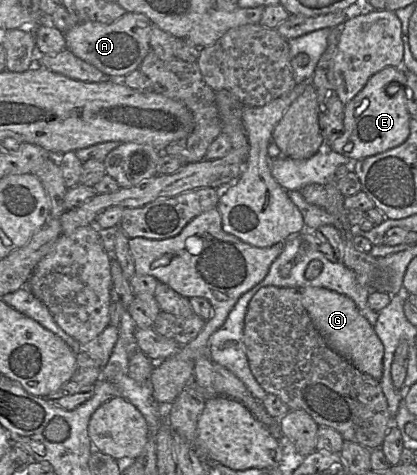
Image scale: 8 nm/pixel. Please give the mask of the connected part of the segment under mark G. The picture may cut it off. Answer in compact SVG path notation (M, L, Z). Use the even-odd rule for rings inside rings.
M300 288L301 302L327 346L363 373L380 381L383 375L384 346L373 325L360 313L355 302L340 293L321 288Z

